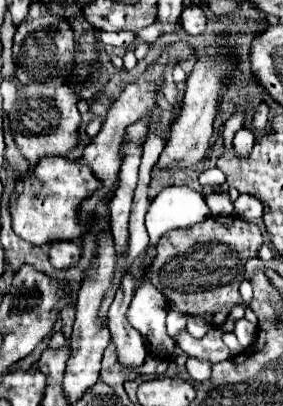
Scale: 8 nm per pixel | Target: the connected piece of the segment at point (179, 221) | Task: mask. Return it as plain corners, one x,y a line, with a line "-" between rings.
165,187
153,201
145,215
145,225
151,243
145,251
143,269
149,267
153,259
153,245
171,229
193,227
211,215
201,193
189,187

